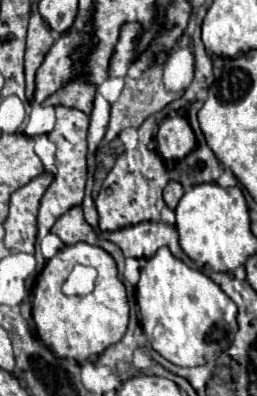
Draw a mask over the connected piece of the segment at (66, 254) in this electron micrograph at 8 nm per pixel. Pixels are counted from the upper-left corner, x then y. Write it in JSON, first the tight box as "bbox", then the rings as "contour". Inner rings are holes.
{"bbox":[31,243,129,363],"contour":[[[75,243],[71,247],[69,245],[63,247],[53,259],[47,261],[45,269],[39,273],[31,313],[39,339],[55,357],[75,359],[77,363],[83,363],[89,357],[103,353],[109,345],[117,343],[125,335],[129,321],[127,293],[117,275],[117,265],[113,257],[101,247],[89,243]],[[75,263],[91,265],[97,269],[97,281],[93,293],[67,297],[61,291],[61,285],[65,283],[67,273],[73,269]]]}

